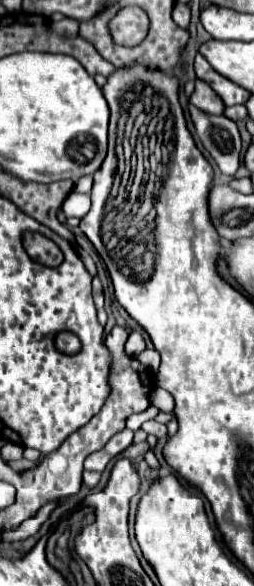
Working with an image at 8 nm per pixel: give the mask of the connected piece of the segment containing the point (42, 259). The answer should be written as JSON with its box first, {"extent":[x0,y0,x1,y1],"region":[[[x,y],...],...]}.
{"extent":[23,232,63,266],"region":[[[27,232],[23,238],[23,246],[25,246],[27,254],[31,256],[31,260],[35,260],[39,264],[59,266],[63,262],[63,252],[59,250],[59,246],[41,234]]]}

